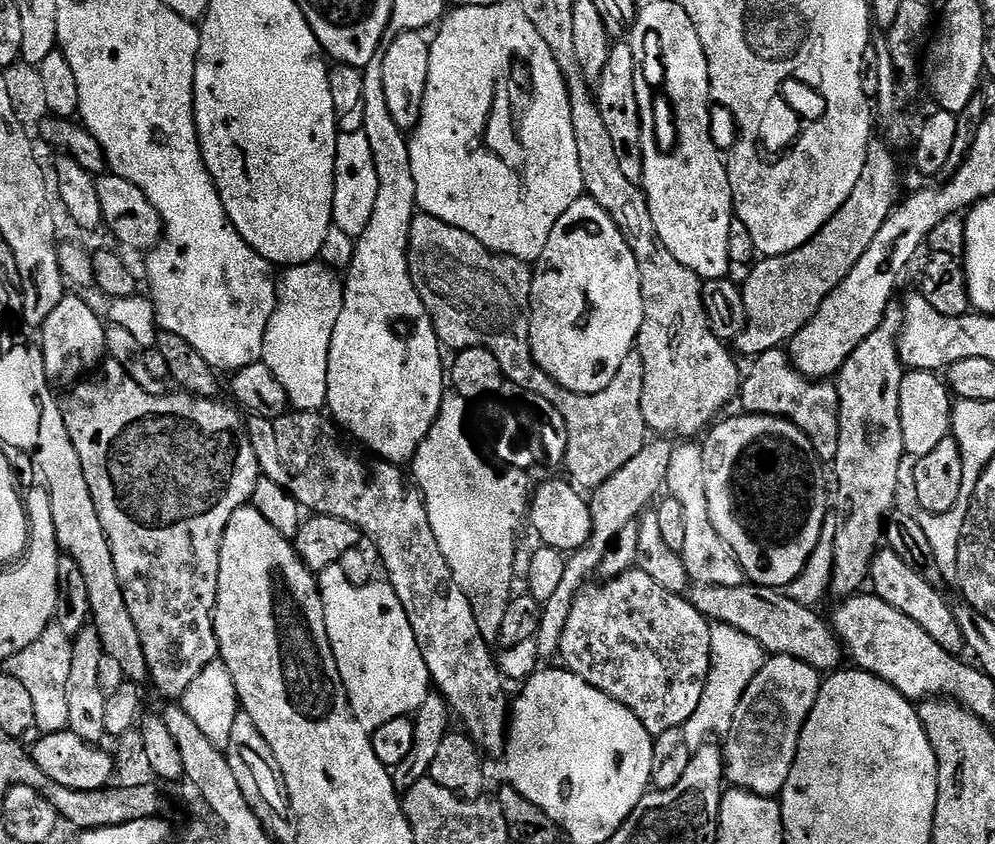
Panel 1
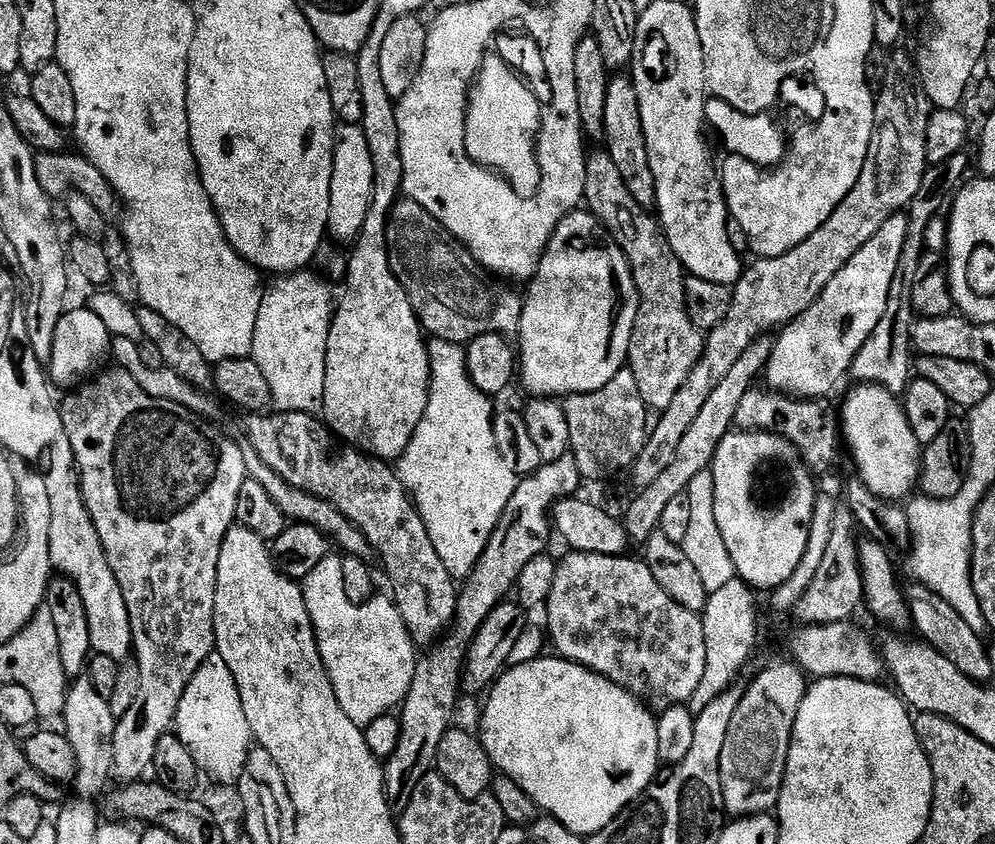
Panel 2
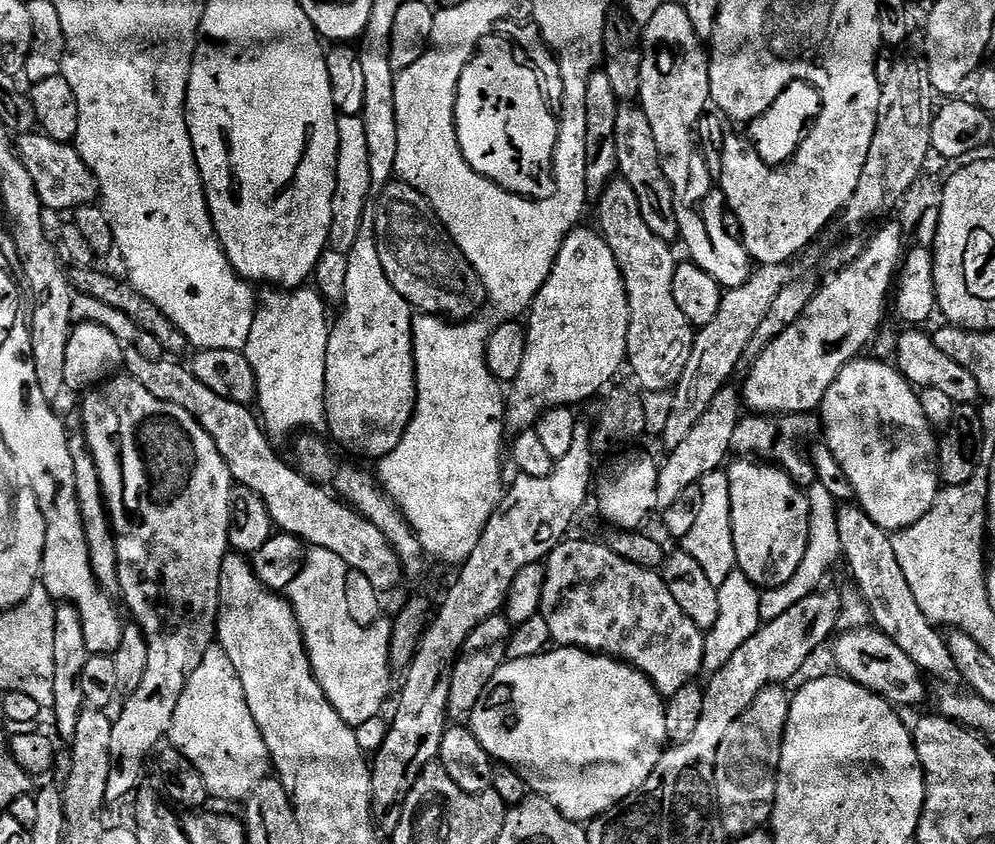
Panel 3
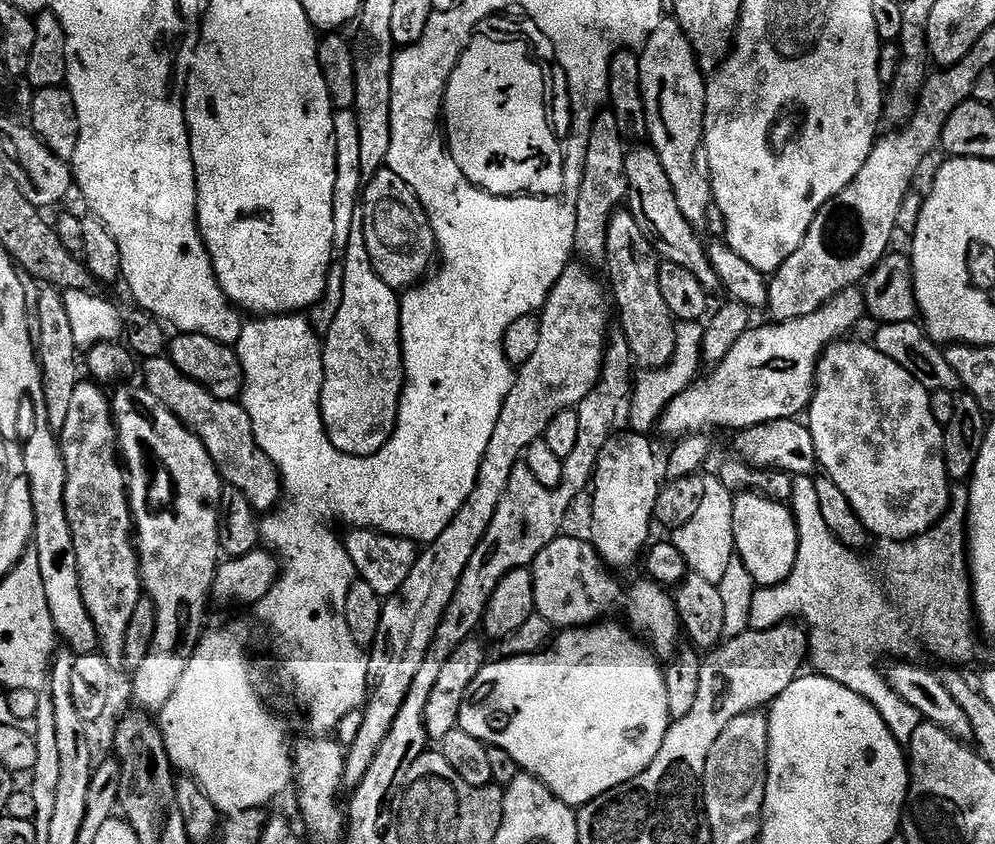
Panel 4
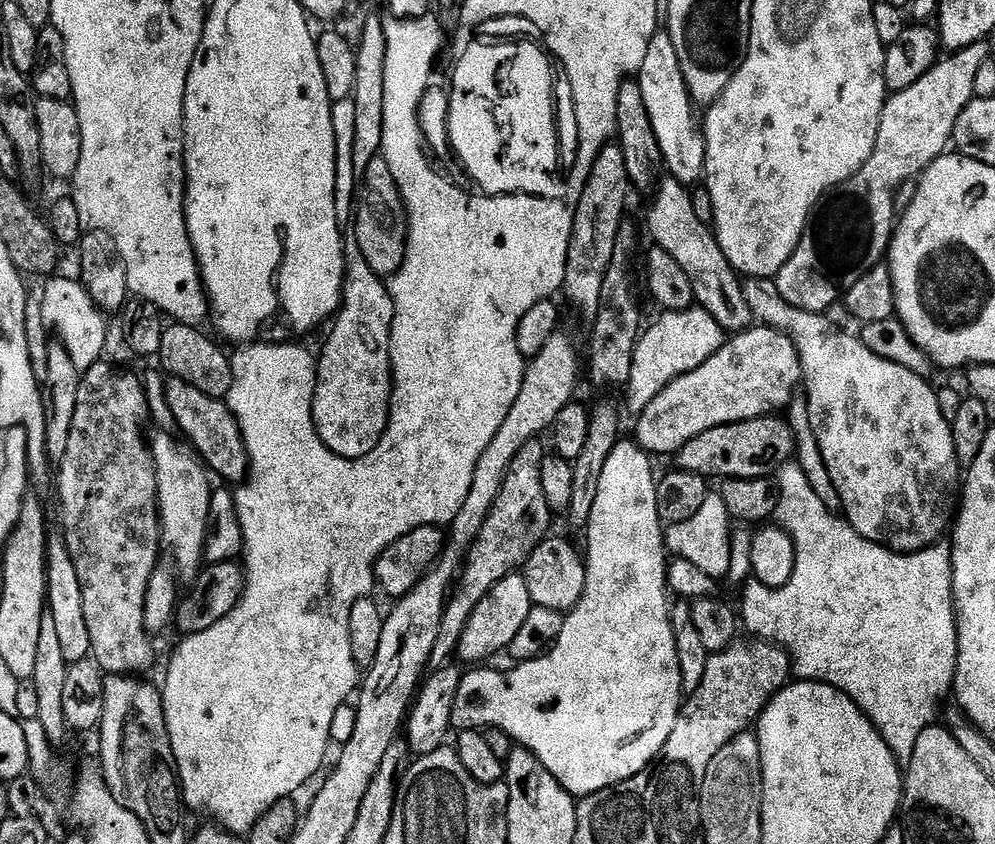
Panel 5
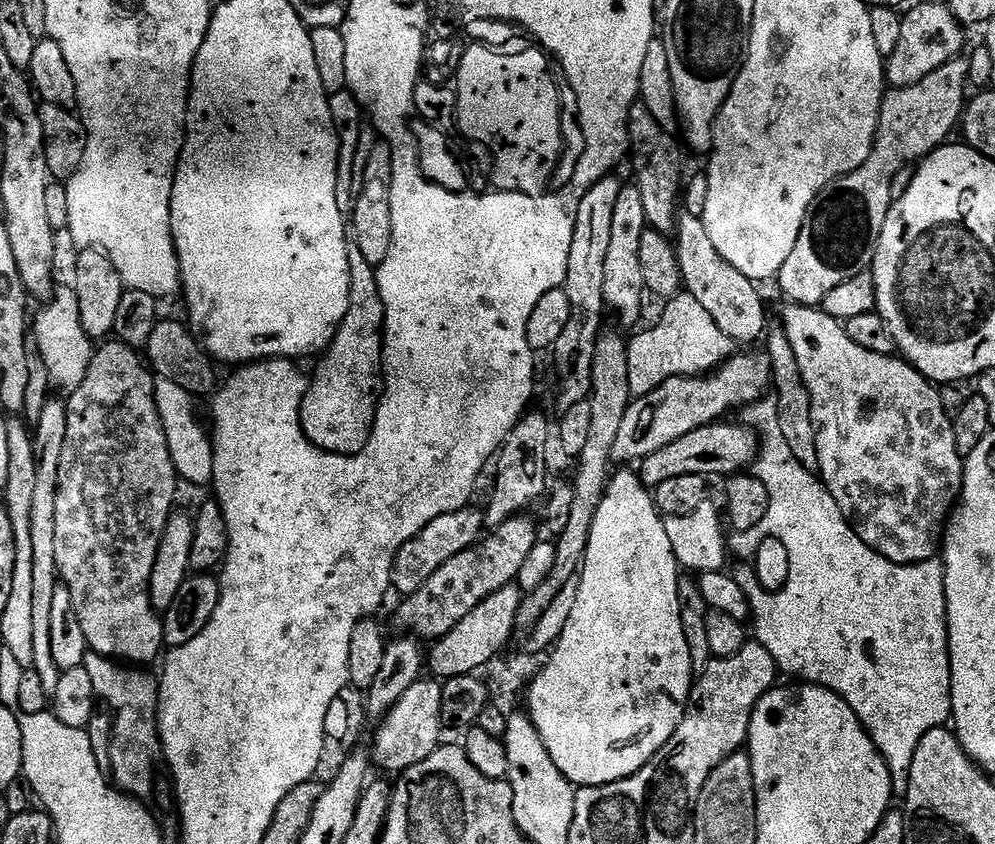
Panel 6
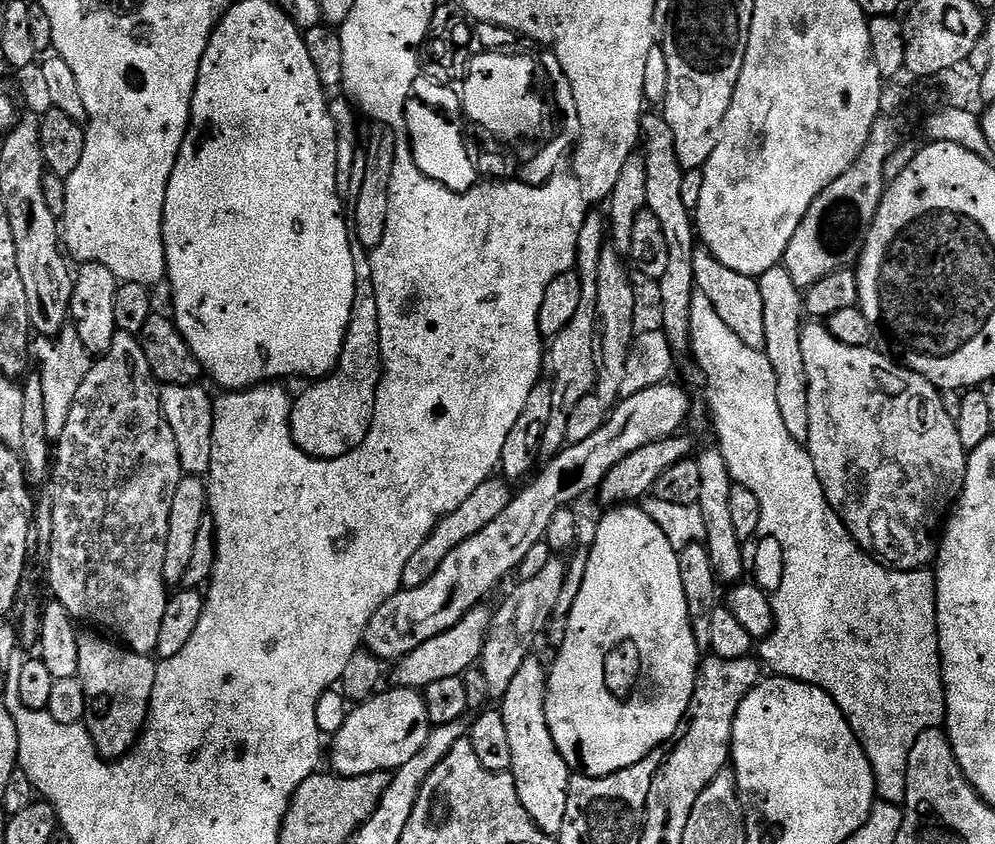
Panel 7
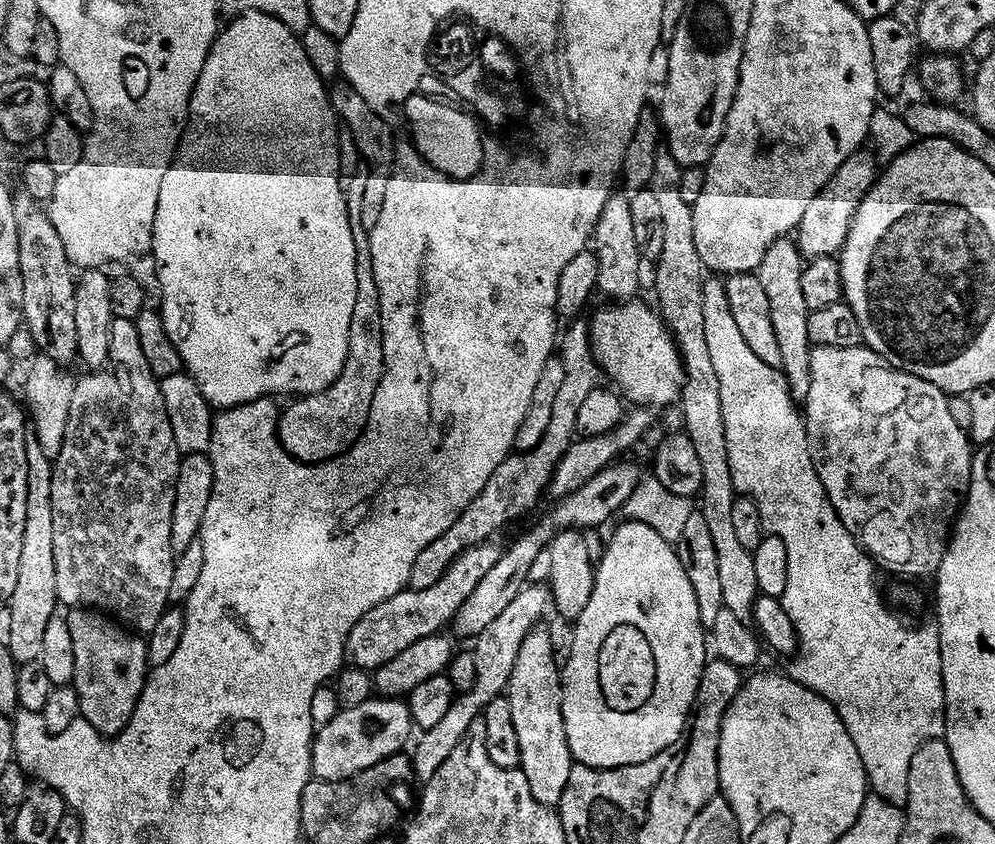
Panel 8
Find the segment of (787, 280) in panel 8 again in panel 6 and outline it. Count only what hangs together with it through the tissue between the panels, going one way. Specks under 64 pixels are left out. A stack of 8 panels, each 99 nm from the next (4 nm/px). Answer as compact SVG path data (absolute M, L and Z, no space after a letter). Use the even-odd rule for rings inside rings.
M771 325L766 332L766 351L771 359L772 386L776 393L774 399L778 406L778 422L781 425L782 436L789 443L790 450L794 453L794 458L811 472L817 473L818 452L817 452L817 432L814 430L812 420L812 403L809 398L809 390L805 386L801 371L798 370L797 358L794 355L793 347L786 335L783 325Z

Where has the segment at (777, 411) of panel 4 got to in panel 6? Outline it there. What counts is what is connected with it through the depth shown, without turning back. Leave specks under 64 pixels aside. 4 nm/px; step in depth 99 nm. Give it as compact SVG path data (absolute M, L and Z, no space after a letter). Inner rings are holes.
M740 350L728 357L719 368L707 374L672 374L650 394L637 396L622 418L622 426L615 436L612 460L628 466L631 460L640 462L682 438L698 427L715 424L727 417L727 412L743 409L769 391L772 381L771 359L767 351Z

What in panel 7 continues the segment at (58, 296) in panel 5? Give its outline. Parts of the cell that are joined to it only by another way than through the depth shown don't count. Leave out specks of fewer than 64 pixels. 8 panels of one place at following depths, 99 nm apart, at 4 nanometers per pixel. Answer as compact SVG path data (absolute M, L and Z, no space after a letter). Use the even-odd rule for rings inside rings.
M64 328L56 336L36 336L31 341L30 352L40 363L38 373L42 380L43 397L46 410L46 434L52 442L62 438L62 430L66 430L66 418L70 418L70 406L74 406L74 398L78 398L78 386L86 378L94 360L82 346L82 338L78 338L75 328Z

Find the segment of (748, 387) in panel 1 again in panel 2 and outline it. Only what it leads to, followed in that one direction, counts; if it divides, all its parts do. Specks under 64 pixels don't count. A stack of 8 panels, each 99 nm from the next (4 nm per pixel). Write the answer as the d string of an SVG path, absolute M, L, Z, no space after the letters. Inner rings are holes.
M764 386L752 387L739 403L735 427L746 432L772 432L785 436L797 450L803 463L813 473L824 472L842 452L842 429L837 409L828 398L797 398Z

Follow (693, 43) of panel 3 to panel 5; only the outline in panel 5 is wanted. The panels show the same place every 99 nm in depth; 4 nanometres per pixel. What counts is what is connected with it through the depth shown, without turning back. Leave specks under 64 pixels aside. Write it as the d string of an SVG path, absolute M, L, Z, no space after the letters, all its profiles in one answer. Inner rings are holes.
M657 31L651 39L650 46L647 47L645 61L642 62L640 71L636 74L639 86L642 88L642 98L645 99L647 114L654 127L655 137L658 138L659 150L664 158L663 165L667 173L679 181L683 186L690 188L692 184L703 179L705 166L705 138L703 127L701 126L695 105L688 92L685 79L682 78L681 67L678 65L677 52L674 50L674 42L665 31Z

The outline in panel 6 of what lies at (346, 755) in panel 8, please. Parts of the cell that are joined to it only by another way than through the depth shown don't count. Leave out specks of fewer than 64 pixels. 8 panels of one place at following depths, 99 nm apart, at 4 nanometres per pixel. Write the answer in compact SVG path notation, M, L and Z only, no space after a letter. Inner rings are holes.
M432 678L416 680L414 686L410 686L410 690L406 690L406 694L402 694L402 698L399 702L382 717L379 724L380 729L376 732L376 741L372 744L372 752L370 751L371 759L375 761L375 763L377 760L386 771L393 772L393 774L405 772L410 766L421 764L423 760L430 758L430 754L434 754L434 750L440 747L442 743L440 732L442 733L444 723L442 722L441 685Z

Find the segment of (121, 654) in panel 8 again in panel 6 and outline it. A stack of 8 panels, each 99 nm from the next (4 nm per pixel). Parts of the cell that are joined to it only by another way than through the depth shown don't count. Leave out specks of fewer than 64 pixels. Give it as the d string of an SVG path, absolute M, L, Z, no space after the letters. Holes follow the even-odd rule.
M89 651L82 666L94 681L96 695L96 709L86 731L93 748L101 753L108 752L107 767L111 779L141 804L153 809L166 807L174 784L164 759L164 743L160 741L160 685L157 677L147 676L144 673L147 671L139 667L125 666L94 651Z

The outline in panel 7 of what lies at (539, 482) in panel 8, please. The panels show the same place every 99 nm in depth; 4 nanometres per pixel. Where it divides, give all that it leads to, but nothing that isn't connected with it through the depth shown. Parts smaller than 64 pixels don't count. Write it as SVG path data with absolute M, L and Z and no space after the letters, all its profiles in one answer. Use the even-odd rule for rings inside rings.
M593 210L588 213L586 222L582 224L582 234L578 236L576 247L575 267L580 273L582 282L582 302L574 314L574 318L557 336L551 337L550 351L546 360L552 364L550 381L559 393L558 404L553 410L550 426L546 429L545 441L542 442L541 457L551 458L561 452L568 444L566 438L566 422L568 421L568 409L572 408L587 396L593 395L596 387L596 375L594 374L594 338L596 337L596 299L598 298L598 266L602 262L602 250L606 247L606 237L610 228L603 215ZM490 478L486 482L482 482L482 486L478 486L478 490L474 490L474 494L470 494L470 498L466 498L466 502L462 502L462 506L458 506L458 510L454 510L438 522L438 526L426 538L426 542L422 542L422 546L418 546L418 551L411 556L410 562L406 562L406 570L402 570L404 588L417 588L430 582L430 578L434 578L438 566L442 566L442 562L446 562L450 550L458 550L458 546L462 546L462 542L466 542L466 538L474 538L474 534L478 534L478 530L482 530L482 526L494 522L494 518L498 518L498 514L502 514L502 510L506 510L514 492L513 489L507 488L509 485L503 479L500 479L501 481L496 479Z

